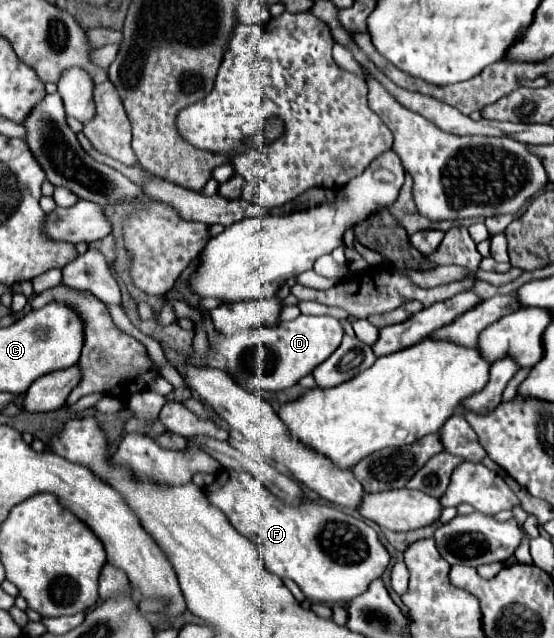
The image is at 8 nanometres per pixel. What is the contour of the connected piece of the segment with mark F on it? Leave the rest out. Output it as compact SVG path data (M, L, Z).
M220 469L214 483L204 491L208 501L222 509L230 525L260 549L266 569L278 577L296 581L302 593L312 601L350 601L366 593L370 583L376 581L388 565L390 557L378 541L378 533L362 519L308 499L302 507L290 507L274 497L248 471Z

